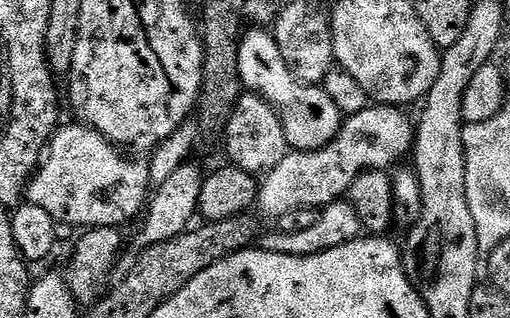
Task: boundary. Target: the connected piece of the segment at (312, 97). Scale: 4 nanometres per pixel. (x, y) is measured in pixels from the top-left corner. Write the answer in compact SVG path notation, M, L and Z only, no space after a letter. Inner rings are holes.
M267 27L253 28L244 33L239 46L239 74L246 89L256 89L277 109L286 131L286 142L296 151L315 151L335 139L343 123L339 106L331 100L324 88L316 84L305 84L297 80L283 60L274 33Z

